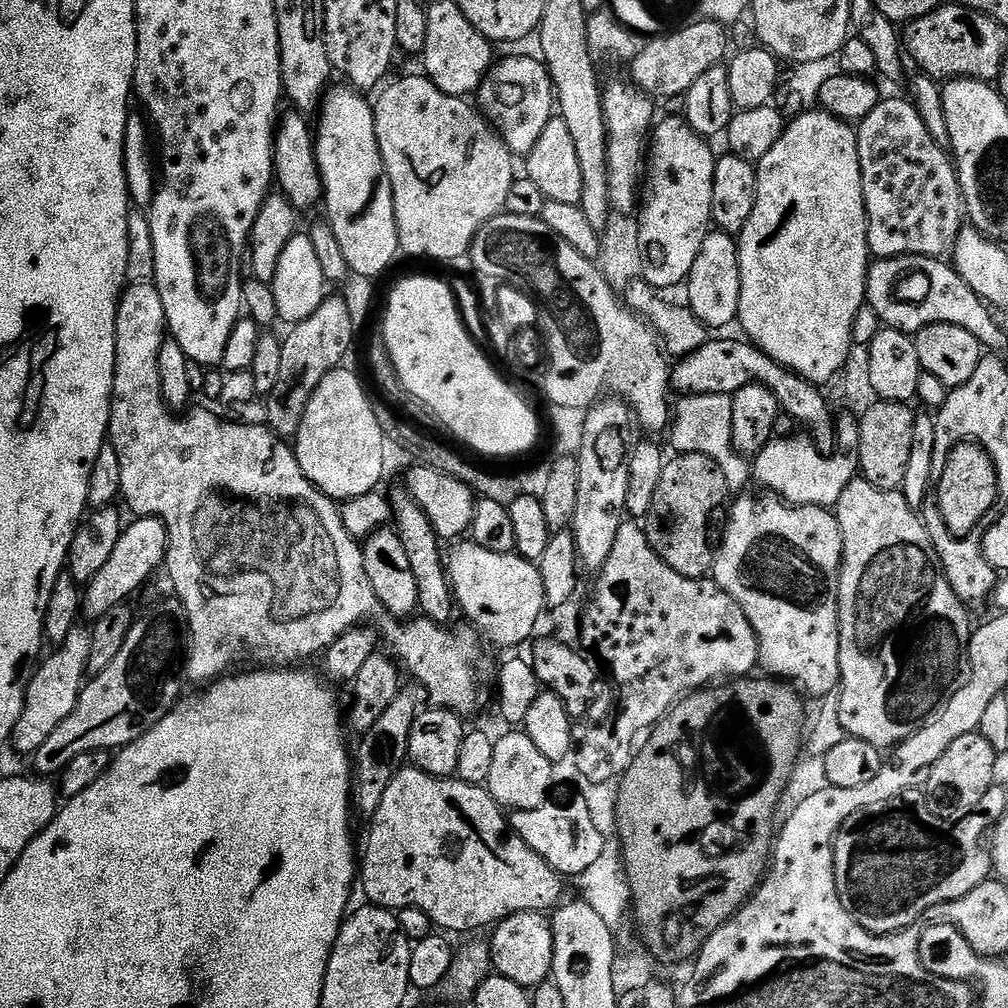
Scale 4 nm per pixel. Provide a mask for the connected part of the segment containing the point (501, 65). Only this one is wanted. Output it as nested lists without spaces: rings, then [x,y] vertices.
[[[514,56],[502,62],[497,61],[489,69],[476,92],[481,113],[502,137],[507,148],[518,158],[527,157],[534,148],[556,108],[555,89],[548,69],[541,59],[534,58]]]

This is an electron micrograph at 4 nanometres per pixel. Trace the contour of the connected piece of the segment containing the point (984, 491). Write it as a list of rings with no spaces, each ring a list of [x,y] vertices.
[[[964,441],[958,443],[952,448],[948,455],[948,461],[944,464],[942,478],[936,485],[938,494],[936,500],[938,502],[938,516],[947,529],[950,530],[952,536],[968,536],[971,535],[974,529],[982,520],[982,518],[991,510],[996,500],[999,499],[998,478],[996,468],[993,465],[989,454],[976,441]]]

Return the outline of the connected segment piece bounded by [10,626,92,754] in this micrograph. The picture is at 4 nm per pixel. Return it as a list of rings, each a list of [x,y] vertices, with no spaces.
[[[75,626],[65,641],[55,645],[54,652],[49,656],[47,653],[35,665],[36,673],[33,676],[31,673],[24,690],[22,714],[12,731],[10,744],[13,749],[16,747],[20,752],[35,754],[38,746],[42,746],[42,742],[46,742],[46,738],[50,738],[50,734],[70,718],[88,676],[91,641],[92,634],[87,627]]]

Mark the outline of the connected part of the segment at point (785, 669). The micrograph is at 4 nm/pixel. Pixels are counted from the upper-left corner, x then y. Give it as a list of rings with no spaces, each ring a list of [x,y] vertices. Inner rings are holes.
[[[767,490],[746,495],[737,495],[731,505],[711,575],[746,614],[760,644],[759,667],[773,677],[795,682],[809,697],[821,698],[828,691],[837,690],[840,683],[840,611],[836,591],[840,588],[840,563],[844,557],[842,530],[829,509],[789,504]]]

